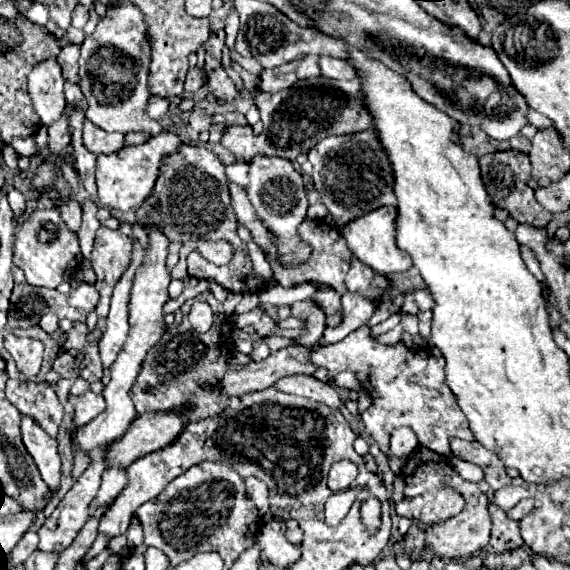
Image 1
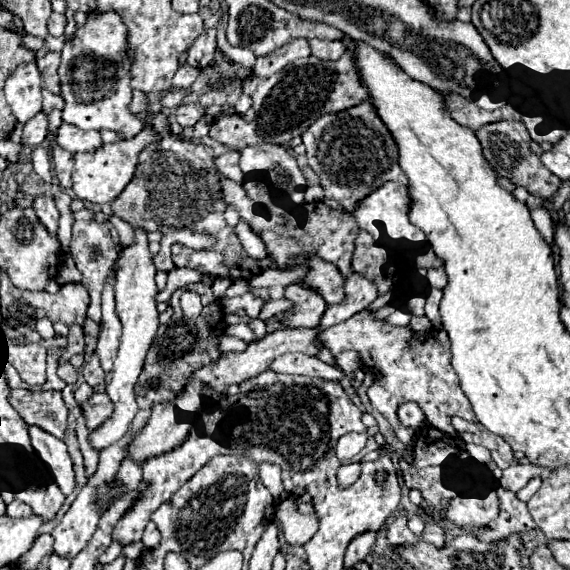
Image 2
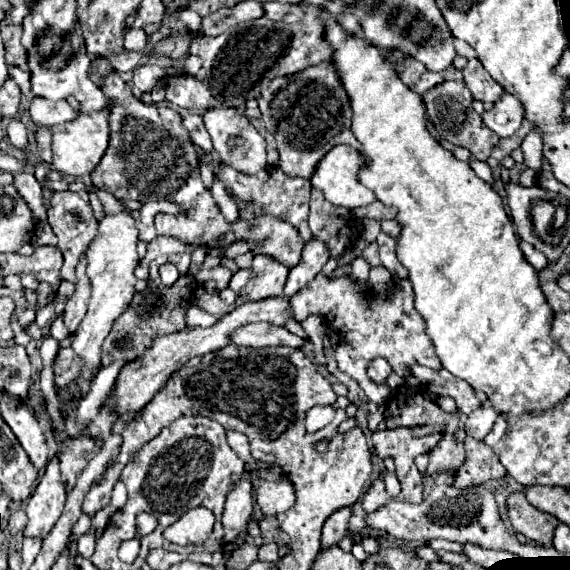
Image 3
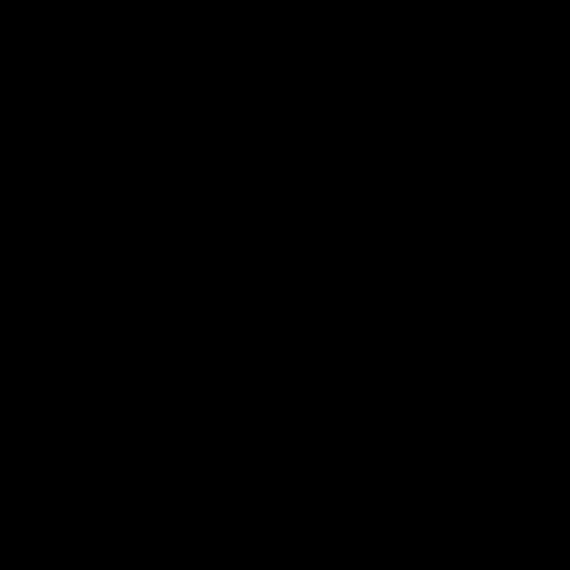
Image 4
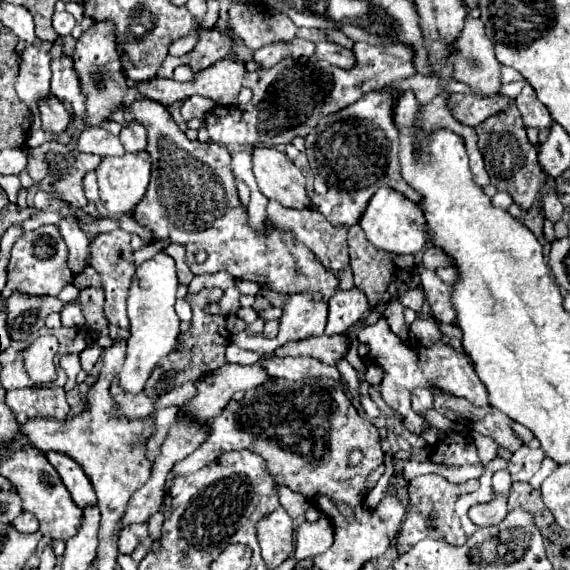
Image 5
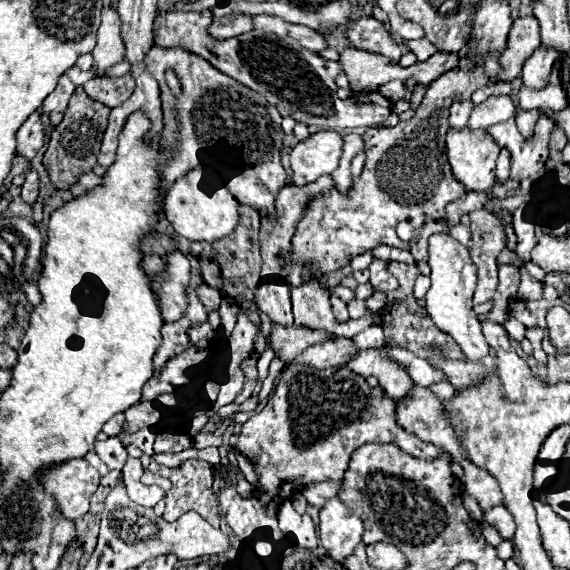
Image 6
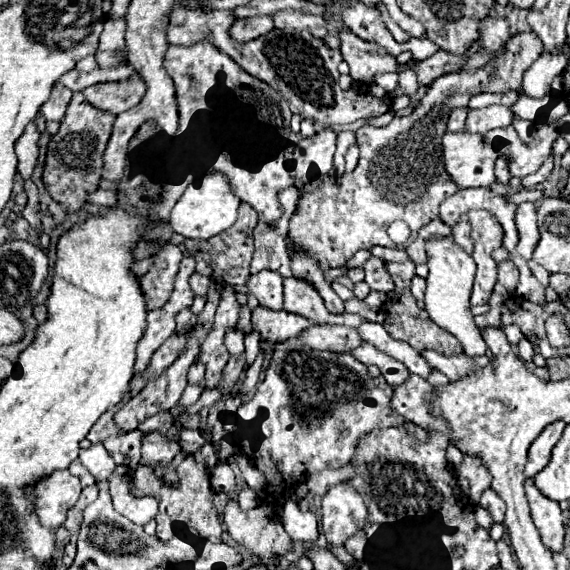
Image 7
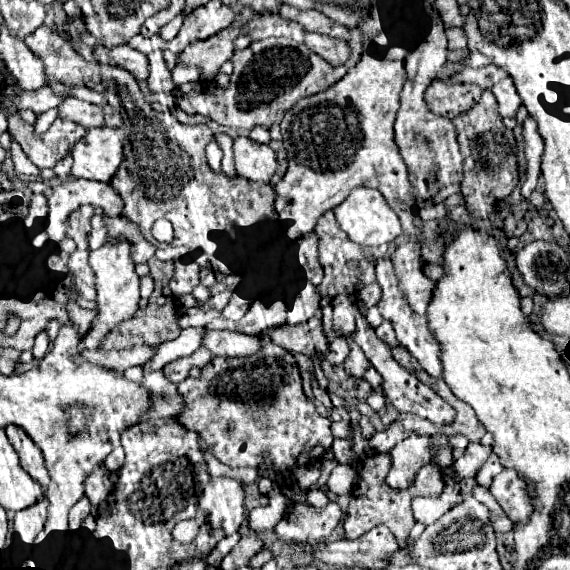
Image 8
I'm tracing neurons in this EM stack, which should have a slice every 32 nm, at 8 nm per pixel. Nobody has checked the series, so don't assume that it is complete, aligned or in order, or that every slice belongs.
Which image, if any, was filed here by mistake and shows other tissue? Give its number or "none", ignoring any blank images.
none

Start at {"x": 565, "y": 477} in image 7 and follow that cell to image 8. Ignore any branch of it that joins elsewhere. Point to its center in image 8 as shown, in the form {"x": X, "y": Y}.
{"x": 10, "y": 485}

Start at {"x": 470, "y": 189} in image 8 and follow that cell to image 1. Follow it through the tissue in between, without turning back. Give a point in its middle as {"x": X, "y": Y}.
{"x": 506, "y": 176}

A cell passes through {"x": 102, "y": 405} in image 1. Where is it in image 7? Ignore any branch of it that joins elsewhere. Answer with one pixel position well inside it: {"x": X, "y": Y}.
{"x": 453, "y": 367}

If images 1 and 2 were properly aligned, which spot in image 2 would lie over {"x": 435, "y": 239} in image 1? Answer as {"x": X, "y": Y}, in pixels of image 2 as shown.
{"x": 446, "y": 210}

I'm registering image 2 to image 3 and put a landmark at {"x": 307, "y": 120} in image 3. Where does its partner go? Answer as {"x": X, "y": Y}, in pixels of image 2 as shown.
{"x": 354, "y": 158}

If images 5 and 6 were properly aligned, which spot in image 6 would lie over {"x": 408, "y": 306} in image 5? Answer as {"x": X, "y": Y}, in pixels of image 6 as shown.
{"x": 213, "y": 302}

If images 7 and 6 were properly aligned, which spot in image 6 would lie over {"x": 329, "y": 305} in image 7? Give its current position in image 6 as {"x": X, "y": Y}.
{"x": 335, "y": 315}

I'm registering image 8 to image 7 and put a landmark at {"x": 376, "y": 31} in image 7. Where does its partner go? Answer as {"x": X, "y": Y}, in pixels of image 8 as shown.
{"x": 193, "y": 26}

